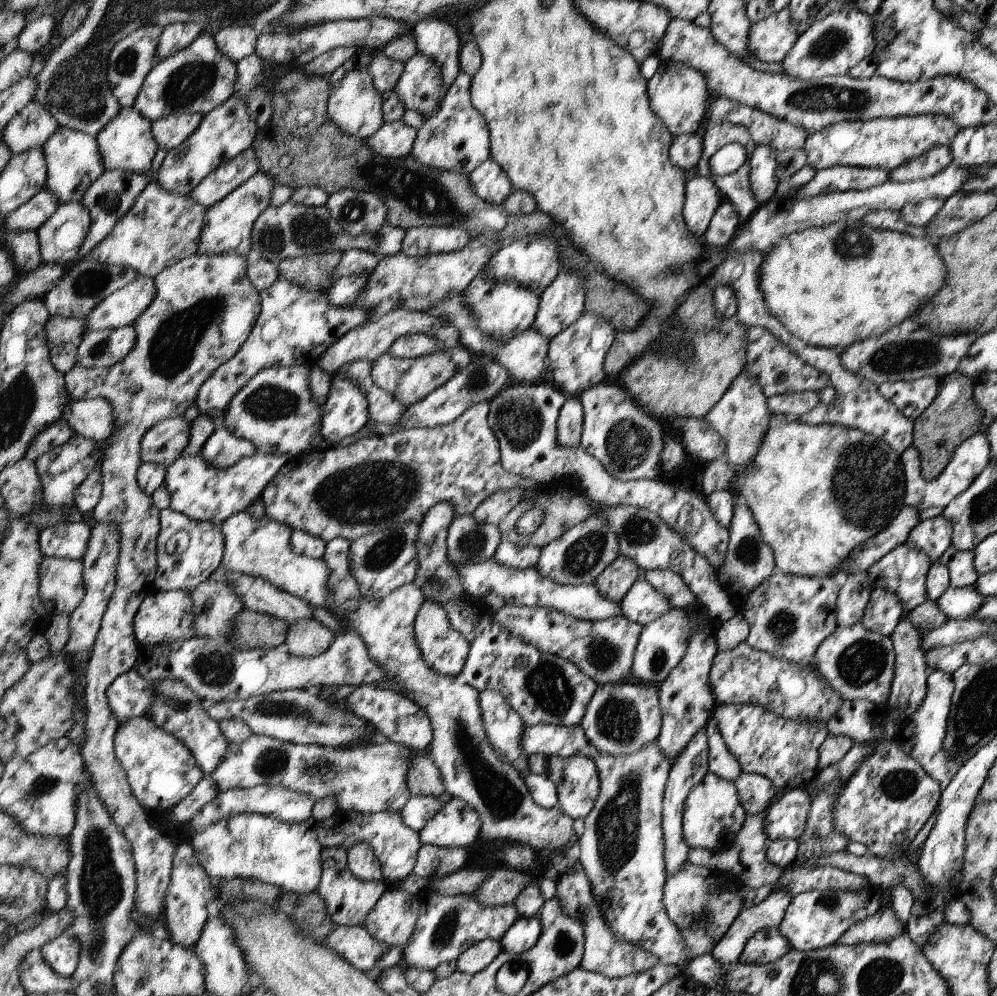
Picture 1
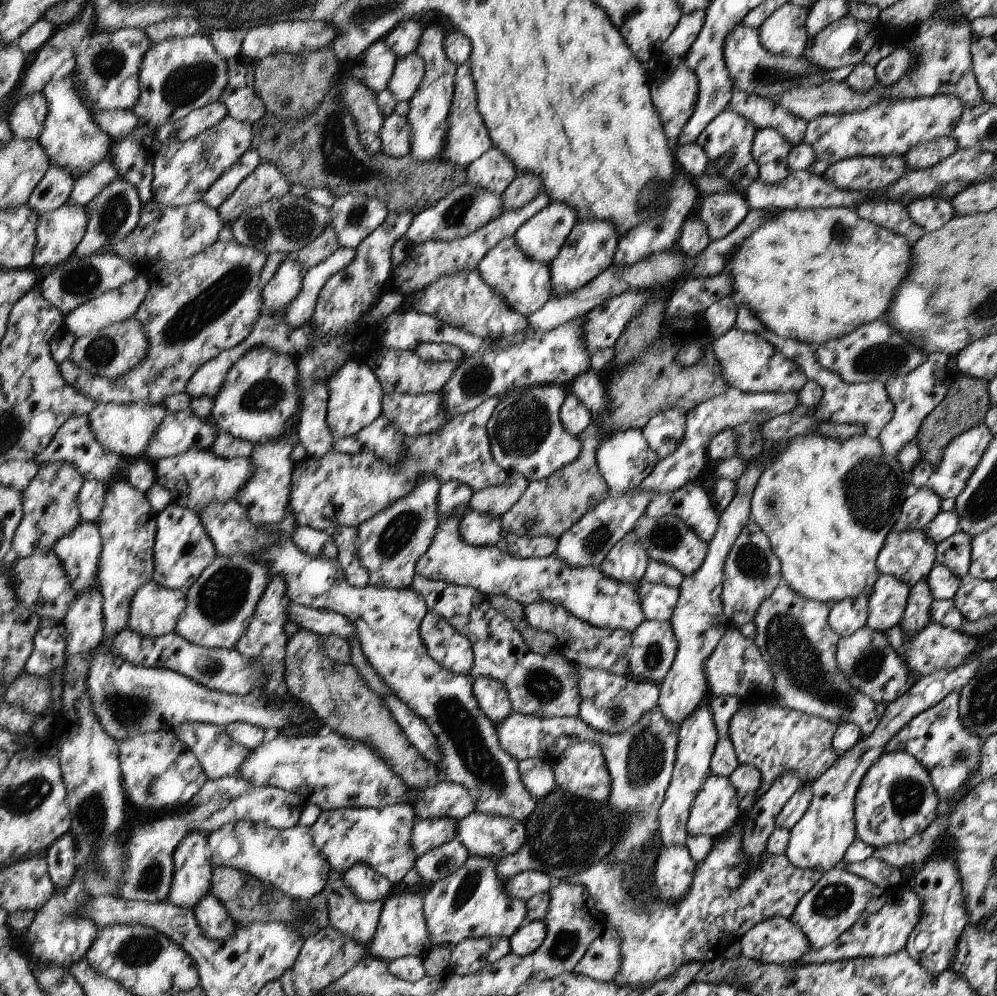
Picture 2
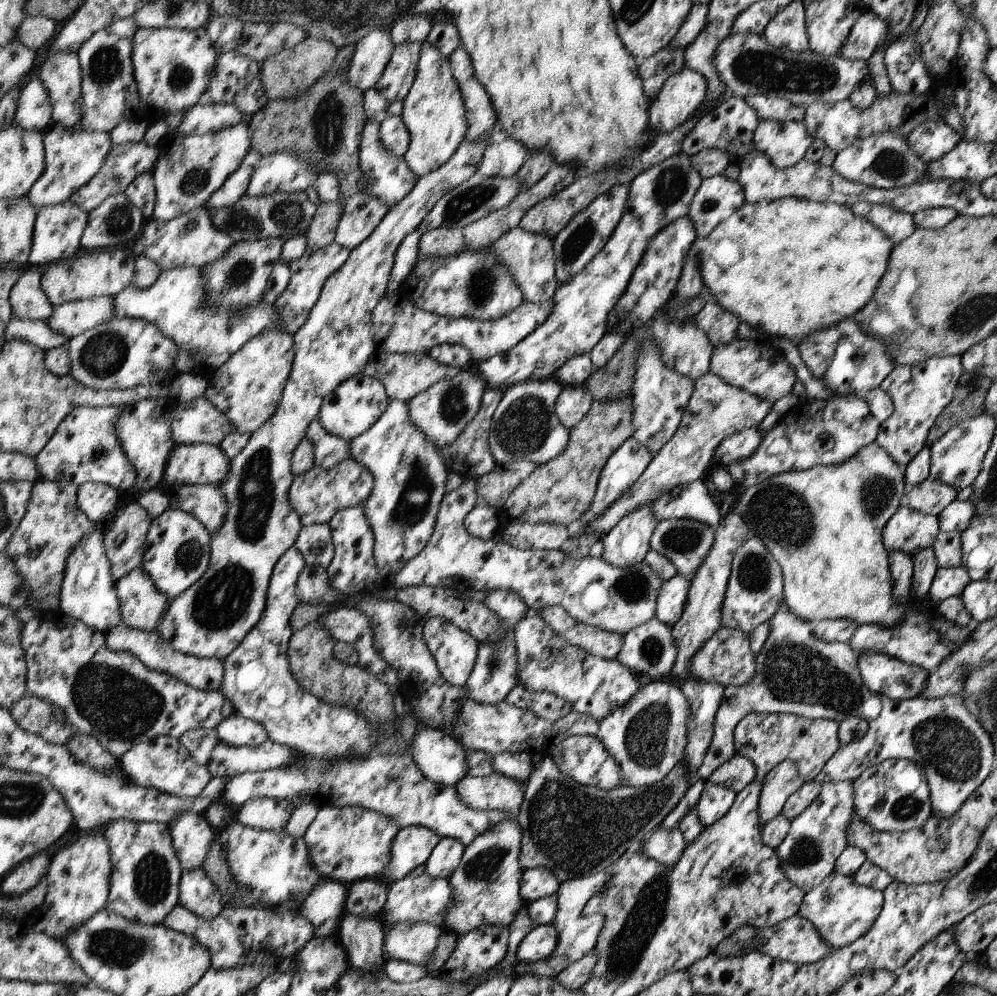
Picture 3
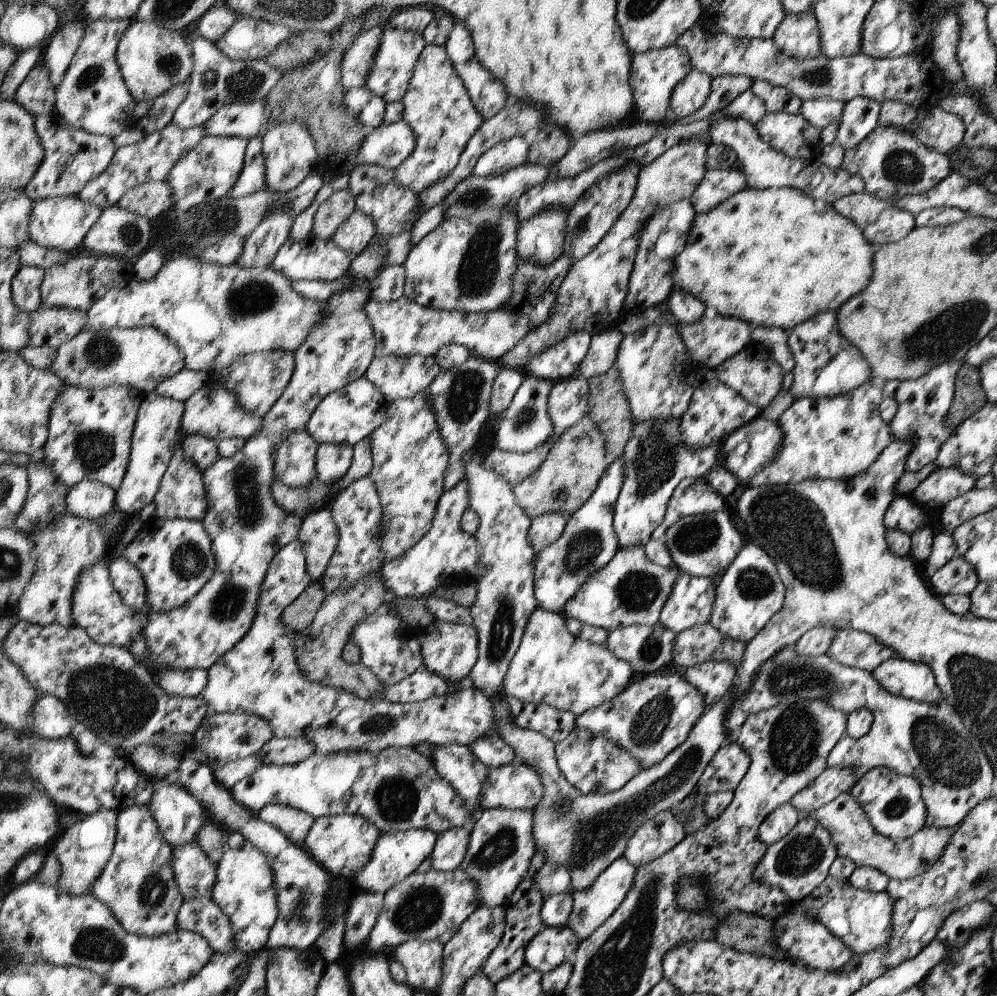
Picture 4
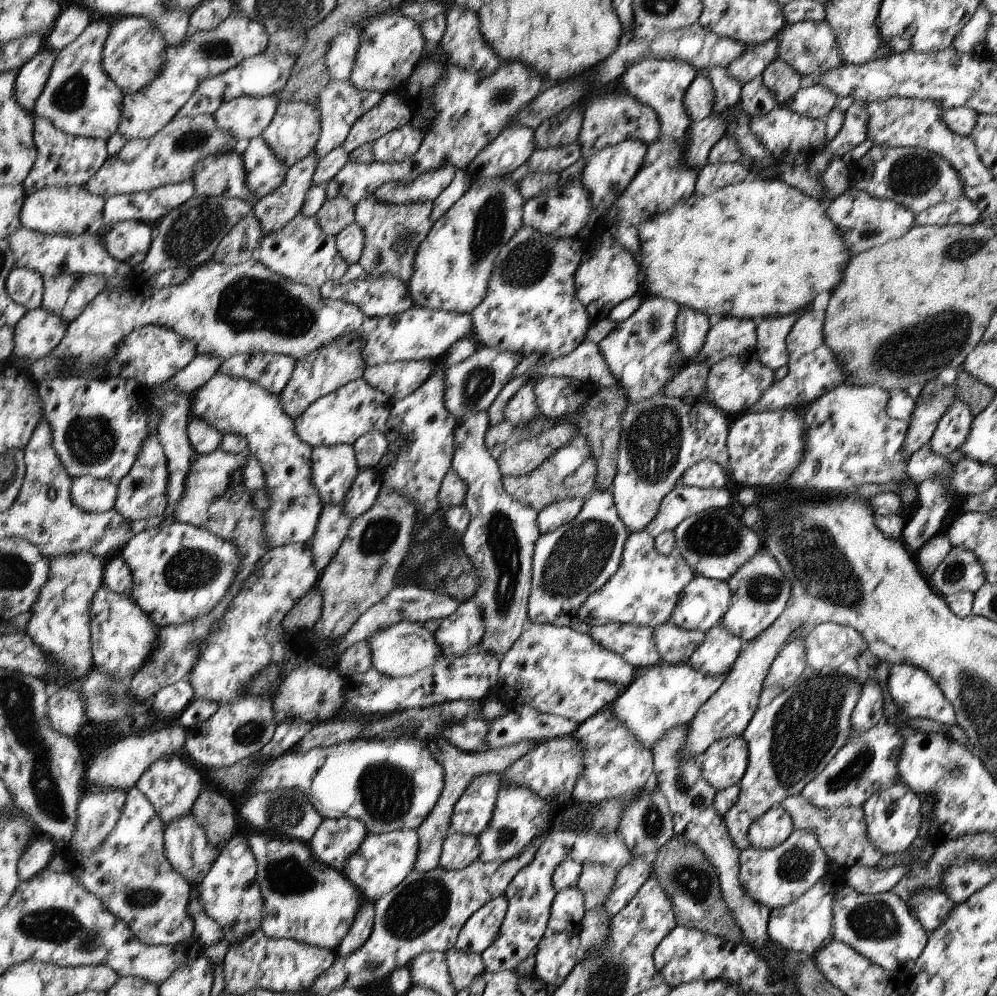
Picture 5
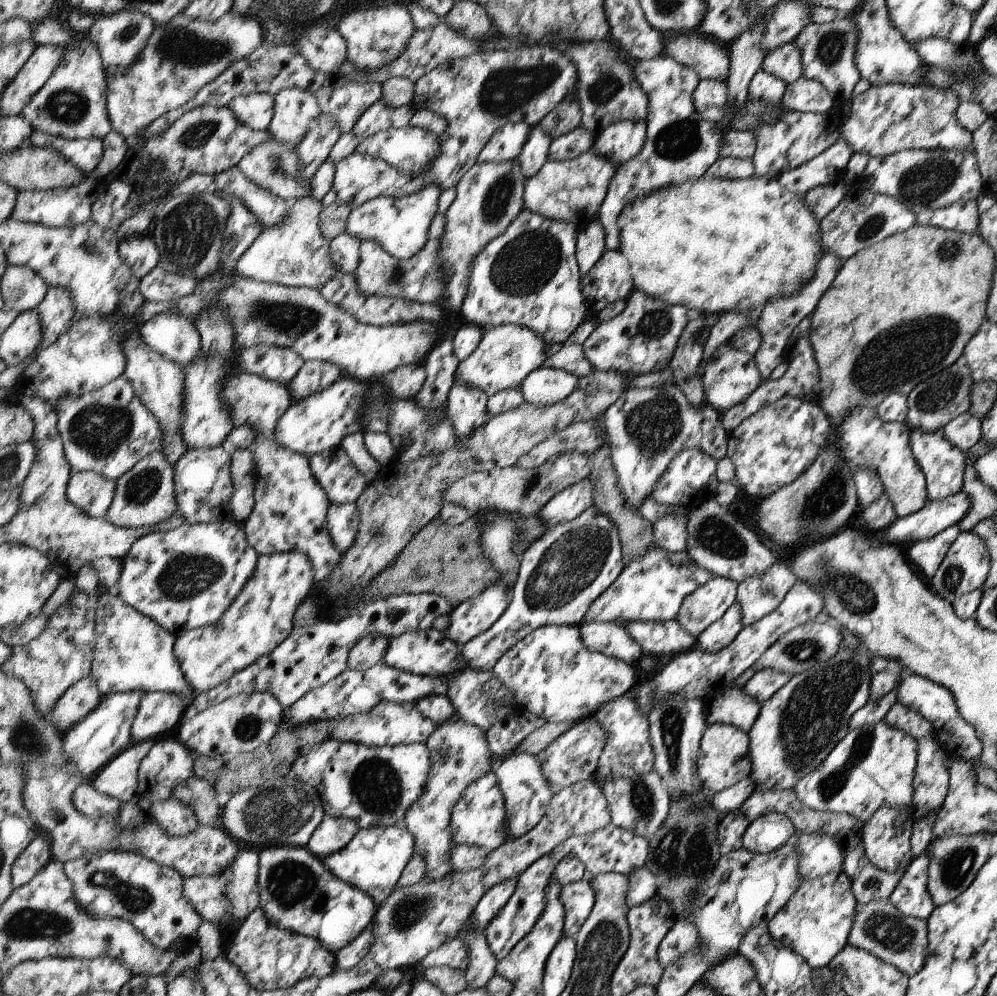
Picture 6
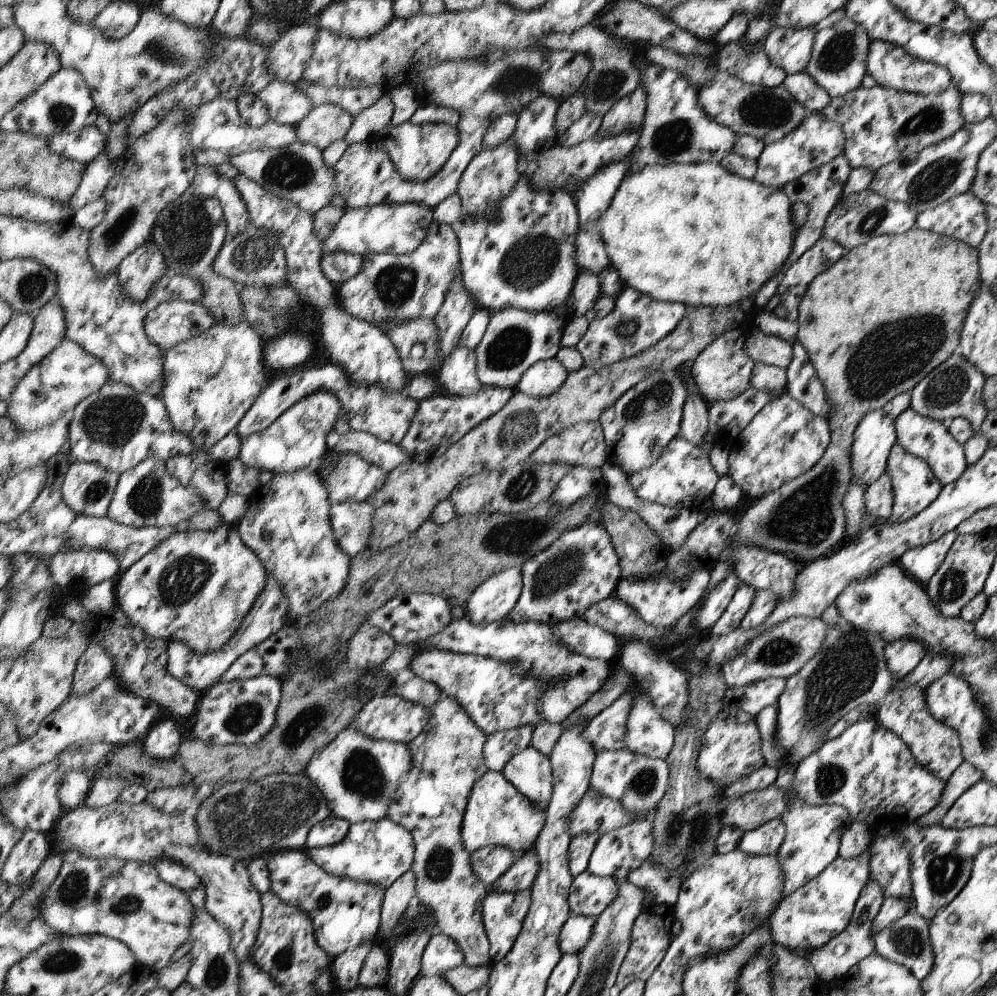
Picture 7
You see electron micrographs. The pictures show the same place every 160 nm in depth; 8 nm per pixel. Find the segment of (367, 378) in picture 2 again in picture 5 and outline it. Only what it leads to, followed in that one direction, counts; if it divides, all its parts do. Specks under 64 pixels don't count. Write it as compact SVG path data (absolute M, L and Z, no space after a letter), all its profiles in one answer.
M360 378L342 388L320 397L295 421L299 437L311 447L353 445L362 435L374 430L382 431L394 408L394 401L381 390L372 387L367 379Z

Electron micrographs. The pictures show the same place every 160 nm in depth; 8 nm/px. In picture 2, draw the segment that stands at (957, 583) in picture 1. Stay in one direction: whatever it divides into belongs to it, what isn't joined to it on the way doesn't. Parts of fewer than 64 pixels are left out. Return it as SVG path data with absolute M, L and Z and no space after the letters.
M959 531L936 545L935 565L947 566L966 580L971 565L971 539L970 535Z

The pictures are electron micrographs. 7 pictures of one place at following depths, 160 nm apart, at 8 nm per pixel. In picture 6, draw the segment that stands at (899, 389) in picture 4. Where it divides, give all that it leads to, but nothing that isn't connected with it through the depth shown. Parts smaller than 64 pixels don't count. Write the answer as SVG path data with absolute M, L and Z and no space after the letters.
M966 411L948 422L942 432L954 446L967 451L981 440L981 420Z

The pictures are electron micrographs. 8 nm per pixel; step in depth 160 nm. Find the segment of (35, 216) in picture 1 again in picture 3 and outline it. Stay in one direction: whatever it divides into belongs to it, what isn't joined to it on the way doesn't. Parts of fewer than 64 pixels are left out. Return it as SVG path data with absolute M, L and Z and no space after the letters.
M56 123L44 133L47 143L47 169L29 194L38 209L70 201L78 190L101 171L115 146L111 133L102 131L71 131Z

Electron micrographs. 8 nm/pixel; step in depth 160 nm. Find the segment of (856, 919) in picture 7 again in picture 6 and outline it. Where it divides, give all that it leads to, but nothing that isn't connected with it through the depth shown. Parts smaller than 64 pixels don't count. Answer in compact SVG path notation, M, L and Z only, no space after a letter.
M861 844L855 849L843 851L842 856L842 869L851 879L851 891L858 904L888 899L905 873L903 870L890 872L875 867Z

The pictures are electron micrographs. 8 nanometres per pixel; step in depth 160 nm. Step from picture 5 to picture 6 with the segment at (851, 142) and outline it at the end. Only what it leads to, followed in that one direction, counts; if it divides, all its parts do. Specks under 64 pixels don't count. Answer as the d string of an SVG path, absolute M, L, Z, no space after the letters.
M840 136L823 153L792 170L785 170L780 174L779 182L789 191L804 197L811 188L843 180L846 165L853 153L853 148Z

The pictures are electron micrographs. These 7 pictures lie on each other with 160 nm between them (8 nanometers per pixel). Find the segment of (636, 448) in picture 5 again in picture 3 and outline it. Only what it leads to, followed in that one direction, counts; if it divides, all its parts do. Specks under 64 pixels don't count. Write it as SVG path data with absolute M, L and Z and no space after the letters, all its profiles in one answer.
M654 501L631 512L603 538L601 557L615 567L631 567L644 562L658 522Z

